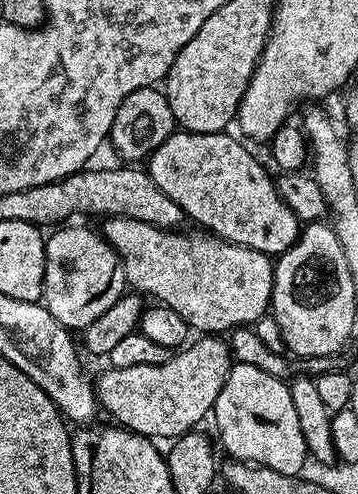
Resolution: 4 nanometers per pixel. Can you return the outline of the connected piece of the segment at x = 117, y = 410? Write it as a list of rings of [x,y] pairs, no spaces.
[[[205,334],[197,338],[197,341],[195,340],[188,346],[174,351],[169,360],[159,366],[106,367],[105,373],[99,378],[96,377],[95,380],[98,405],[104,411],[106,408],[117,419],[114,421],[120,427],[127,428],[131,432],[138,432],[140,436],[156,438],[158,441],[169,442],[185,432],[194,431],[200,425],[197,423],[204,416],[208,417],[212,413],[215,402],[219,398],[219,390],[223,390],[223,382],[227,382],[229,369],[235,363],[230,353],[230,345],[220,335]]]

